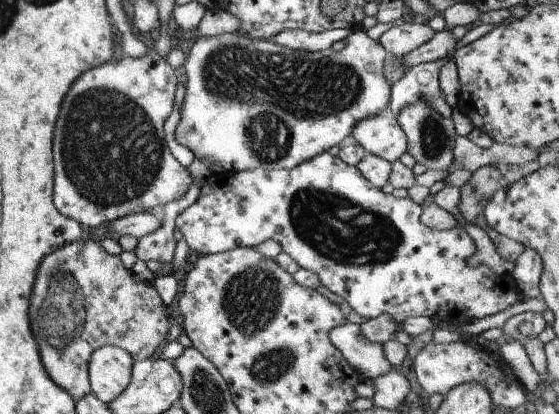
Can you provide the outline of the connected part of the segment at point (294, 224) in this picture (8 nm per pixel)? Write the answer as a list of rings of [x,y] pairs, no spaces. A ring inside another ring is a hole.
[[[324,152],[311,157],[311,159],[305,159],[303,163],[299,163],[293,169],[222,170],[221,172],[213,173],[207,177],[205,185],[200,188],[197,201],[175,219],[175,227],[183,234],[183,243],[199,254],[224,253],[239,247],[256,248],[265,241],[277,241],[281,245],[282,252],[287,253],[300,268],[315,273],[319,277],[321,285],[329,292],[342,297],[345,300],[343,307],[347,311],[353,310],[366,320],[377,318],[381,315],[391,315],[395,319],[395,325],[397,325],[394,335],[404,329],[403,323],[407,318],[426,316],[434,322],[452,325],[466,324],[472,319],[483,319],[484,317],[501,313],[501,311],[505,311],[523,299],[520,290],[510,275],[497,275],[487,265],[476,264],[473,261],[472,258],[475,251],[477,251],[477,247],[475,247],[473,239],[463,229],[455,227],[449,230],[431,230],[420,222],[421,215],[422,207],[414,203],[410,198],[397,199],[392,194],[383,193],[382,189],[371,185],[356,166],[346,165],[338,156],[333,157],[331,153]]]

